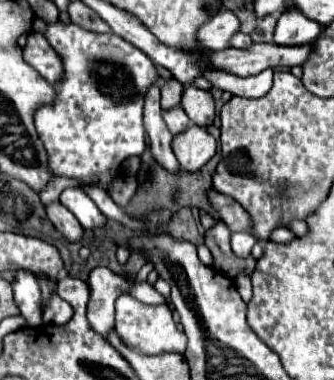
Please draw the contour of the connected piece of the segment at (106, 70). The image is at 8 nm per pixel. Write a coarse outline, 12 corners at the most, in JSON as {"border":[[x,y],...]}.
{"border":[[43,33],[65,61],[35,113],[49,169],[103,189],[145,151],[161,77],[115,33]]}

